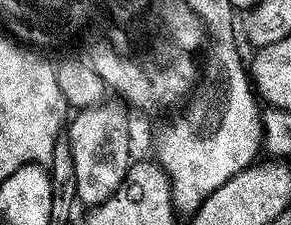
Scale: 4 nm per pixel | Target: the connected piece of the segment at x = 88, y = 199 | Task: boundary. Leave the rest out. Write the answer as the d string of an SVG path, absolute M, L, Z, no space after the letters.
M104 100L91 108L80 108L65 129L65 145L67 141L67 149L71 152L71 177L75 180L73 197L83 207L105 203L105 199L121 187L121 179L125 179L133 160L131 133L127 130L128 110L118 100L112 100Z

